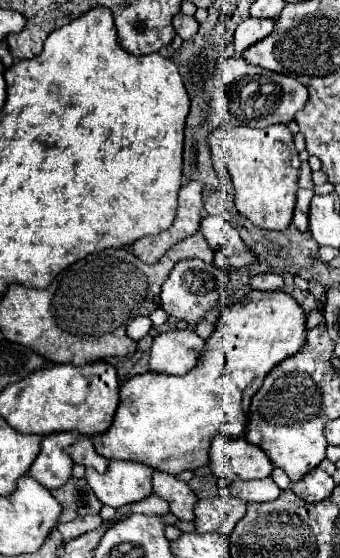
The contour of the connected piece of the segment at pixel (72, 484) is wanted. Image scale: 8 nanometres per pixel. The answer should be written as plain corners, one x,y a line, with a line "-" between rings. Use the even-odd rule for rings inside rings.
70,477
68,483
54,489
52,495
62,505
62,515
58,521
72,521
72,519
84,517
88,513
98,513
102,509
102,503
98,501
98,497
94,497
86,479

